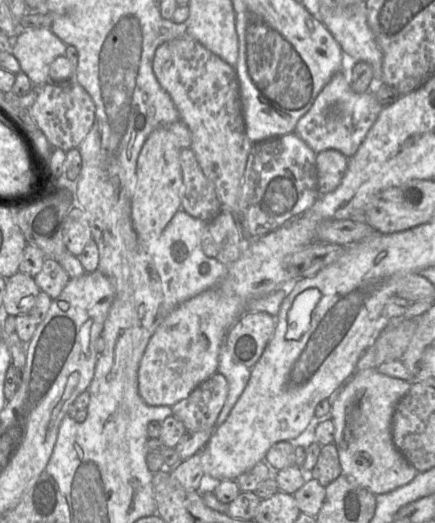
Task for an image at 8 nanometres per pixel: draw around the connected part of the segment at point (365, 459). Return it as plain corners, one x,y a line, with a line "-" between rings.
367,369
355,372
331,403
329,415
335,428
333,444
338,451
342,474
374,495
388,493
406,485
418,473
395,447
392,439
392,421
396,406
408,393
410,387
409,381
386,376
377,369

